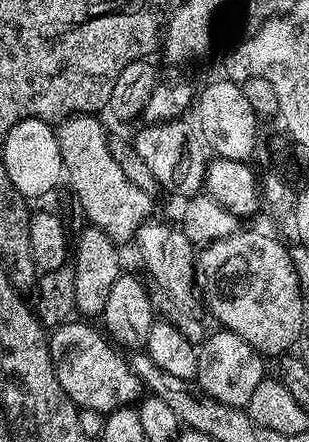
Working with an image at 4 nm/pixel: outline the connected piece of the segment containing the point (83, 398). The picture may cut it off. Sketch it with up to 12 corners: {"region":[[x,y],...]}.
{"region":[[81,319],[48,334],[59,386],[108,415],[142,396],[128,362]]}

